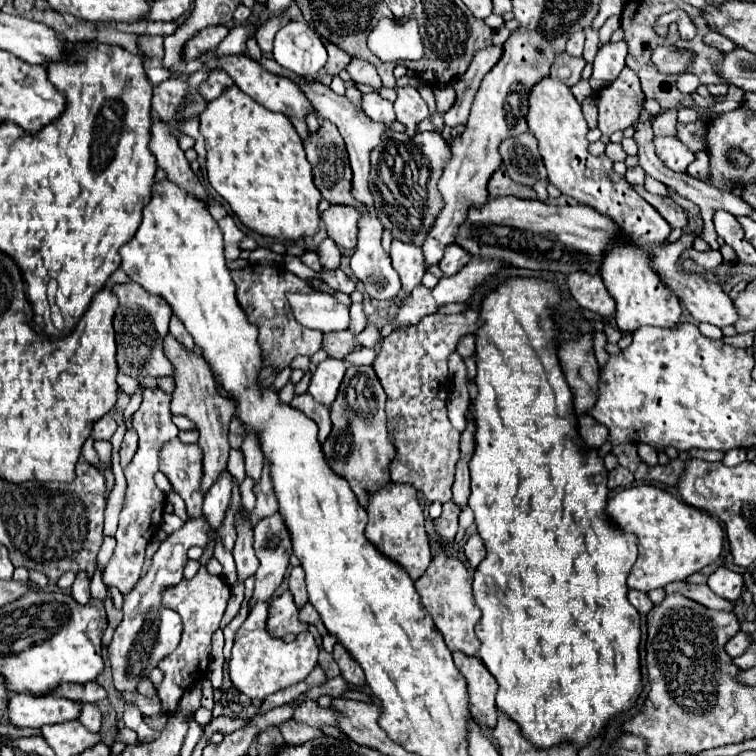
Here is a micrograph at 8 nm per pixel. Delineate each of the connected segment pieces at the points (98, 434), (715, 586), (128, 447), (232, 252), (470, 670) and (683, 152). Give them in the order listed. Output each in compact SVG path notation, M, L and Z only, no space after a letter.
M102 416L92 426L92 438L94 440L110 440L114 432L116 432L116 422L110 416Z
M720 566L716 572L708 576L708 586L714 594L726 600L738 600L742 592L742 574L728 570L726 566Z
M128 428L126 430L126 436L122 440L122 446L120 446L120 466L122 468L126 468L132 462L134 454L136 454L136 442L138 442L136 432L132 428Z
M224 216L222 220L218 220L218 226L224 234L224 254L228 262L234 262L240 256L240 242L242 238L246 238L246 234L238 228L238 224L234 222L232 216Z
M454 652L454 664L468 682L472 718L482 728L496 726L496 720L498 720L498 708L496 708L496 700L494 700L496 678L482 666L478 656Z
M656 136L654 146L656 146L658 158L670 170L686 172L688 164L694 160L694 152L688 150L688 146L684 146L678 136Z

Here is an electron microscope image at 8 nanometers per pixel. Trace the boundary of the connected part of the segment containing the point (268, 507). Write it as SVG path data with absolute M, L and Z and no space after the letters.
M264 468L262 480L254 488L254 494L256 494L256 508L252 512L246 512L252 524L256 524L260 518L266 518L266 516L276 514L276 510L278 510L278 502L276 502L274 490L272 490L272 482L270 482L270 476L268 476L268 468Z

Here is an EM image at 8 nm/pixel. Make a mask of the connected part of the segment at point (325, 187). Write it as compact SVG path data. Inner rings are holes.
M324 120L320 124L318 134L312 134L310 140L304 142L306 154L308 154L308 162L312 164L312 172L314 172L314 184L316 188L322 192L322 196L330 202L330 204L348 204L358 208L358 212L362 210L362 202L358 202L352 194L350 194L350 178L352 178L352 170L350 170L350 160L346 158L346 148L342 142L342 136L338 134L338 128Z

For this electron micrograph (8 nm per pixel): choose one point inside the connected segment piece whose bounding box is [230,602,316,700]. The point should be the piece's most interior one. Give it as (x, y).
(260, 665)

